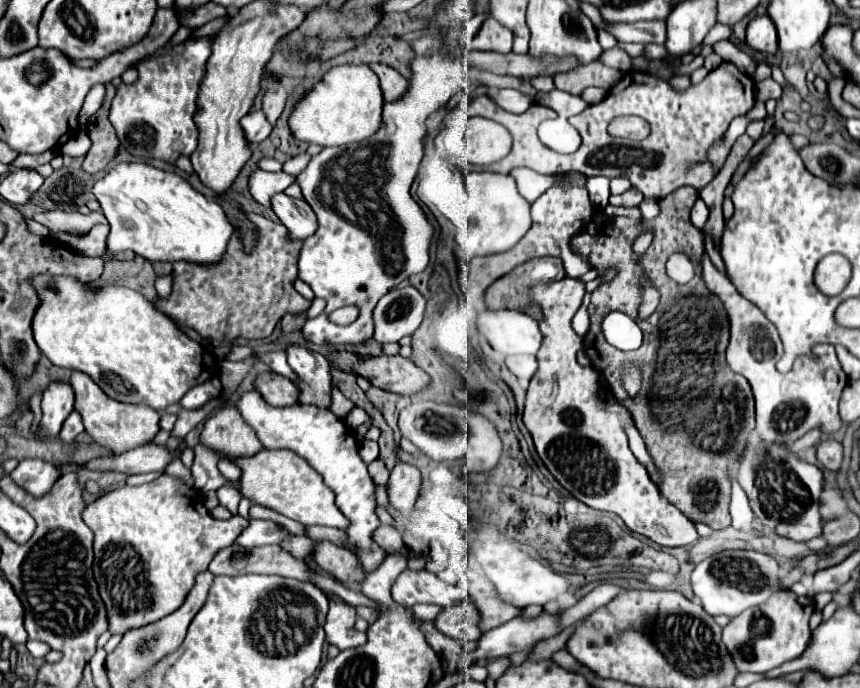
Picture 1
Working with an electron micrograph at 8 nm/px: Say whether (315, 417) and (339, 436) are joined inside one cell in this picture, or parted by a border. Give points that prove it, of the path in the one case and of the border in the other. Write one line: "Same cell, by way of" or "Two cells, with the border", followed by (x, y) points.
Same cell, by way of (325, 430)

